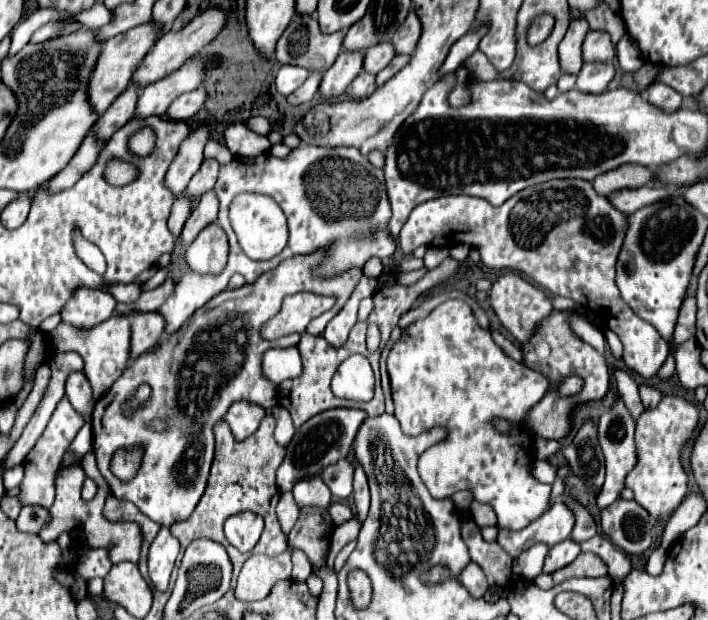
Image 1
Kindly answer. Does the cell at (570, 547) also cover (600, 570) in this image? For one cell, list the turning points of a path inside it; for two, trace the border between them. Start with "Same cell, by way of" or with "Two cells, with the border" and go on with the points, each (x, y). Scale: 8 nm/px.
Two cells, with the border (543, 571), (551, 574), (556, 570), (560, 570), (560, 568), (564, 568), (564, 566), (568, 566), (568, 564), (577, 559), (581, 551)

